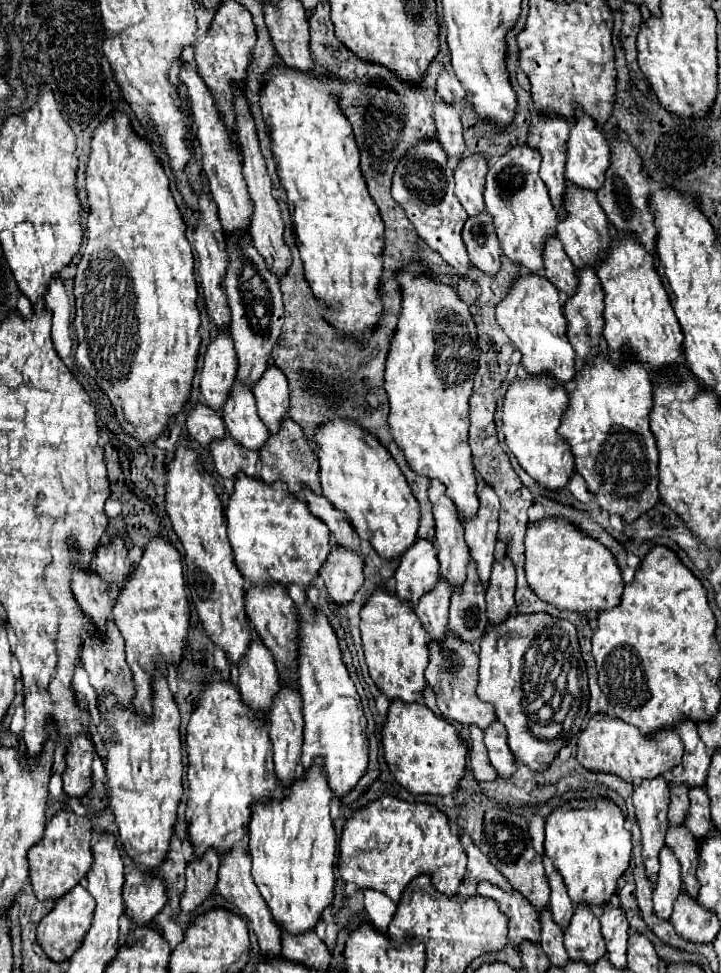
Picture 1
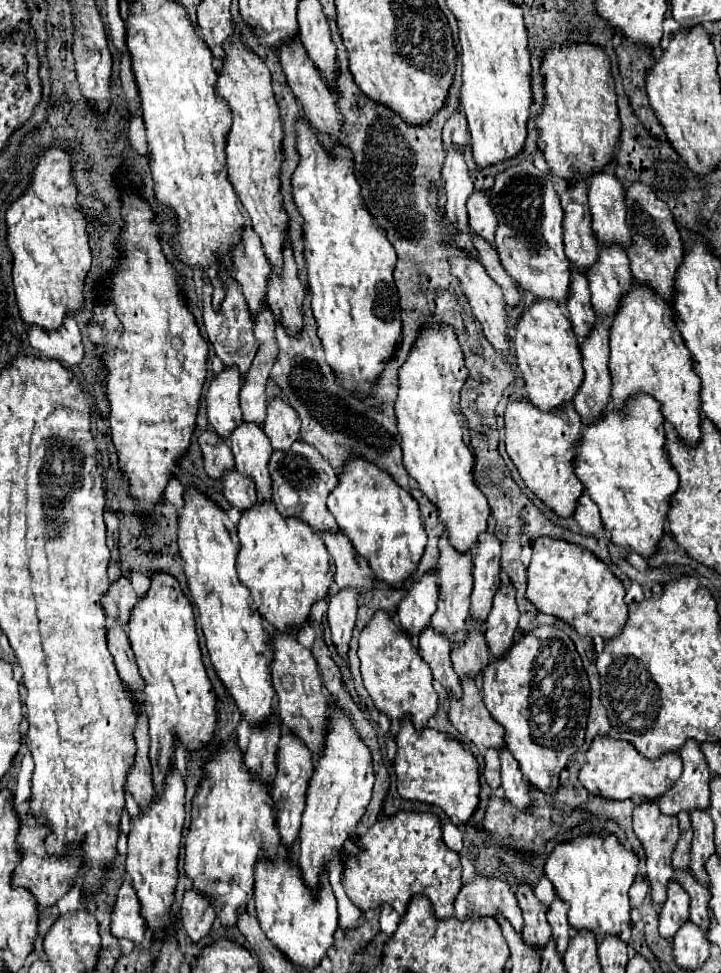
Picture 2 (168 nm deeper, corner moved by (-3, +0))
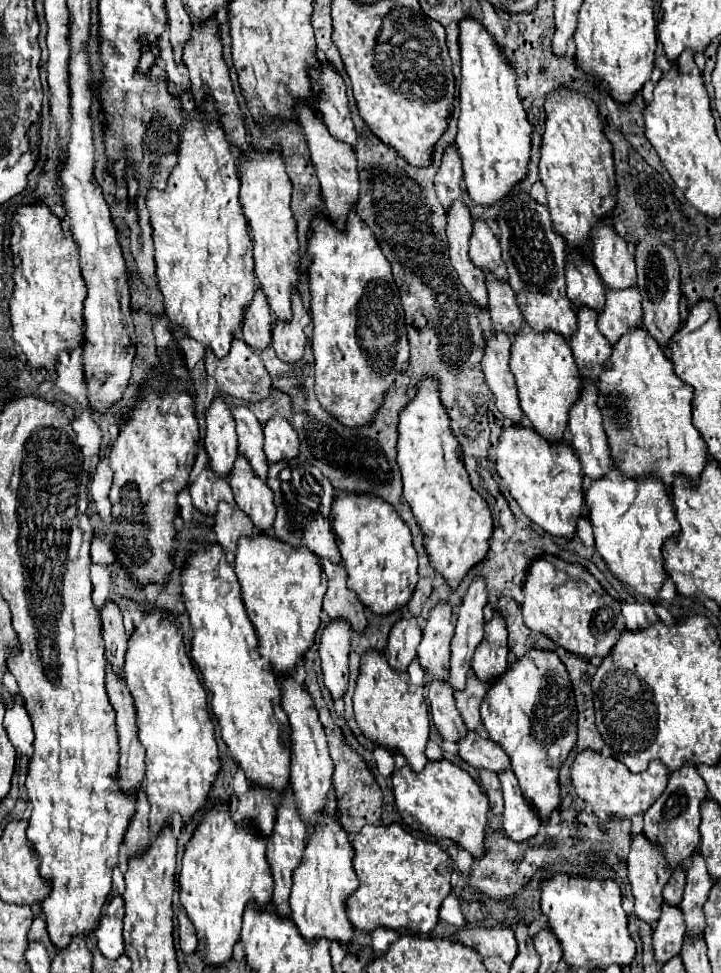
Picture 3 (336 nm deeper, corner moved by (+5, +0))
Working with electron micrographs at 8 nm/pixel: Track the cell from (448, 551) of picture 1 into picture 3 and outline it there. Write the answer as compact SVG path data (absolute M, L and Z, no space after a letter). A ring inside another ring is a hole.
M438 602L426 620L424 636L418 646L418 660L428 668L430 678L448 680L450 640L454 636L454 608L450 602Z

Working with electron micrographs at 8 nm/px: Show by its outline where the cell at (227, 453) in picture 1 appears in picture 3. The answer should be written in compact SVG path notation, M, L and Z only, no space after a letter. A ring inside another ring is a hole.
M220 502L214 518L216 518L216 524L214 524L216 542L230 552L234 552L234 546L242 534L254 534L254 524L250 516L246 516L246 512L240 510L238 506Z

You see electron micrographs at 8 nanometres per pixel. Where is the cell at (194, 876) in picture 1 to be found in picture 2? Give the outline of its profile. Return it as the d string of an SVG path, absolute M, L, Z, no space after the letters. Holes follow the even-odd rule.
M188 890L184 894L180 916L188 938L192 942L200 942L210 932L216 914L208 898L202 898L196 890Z

